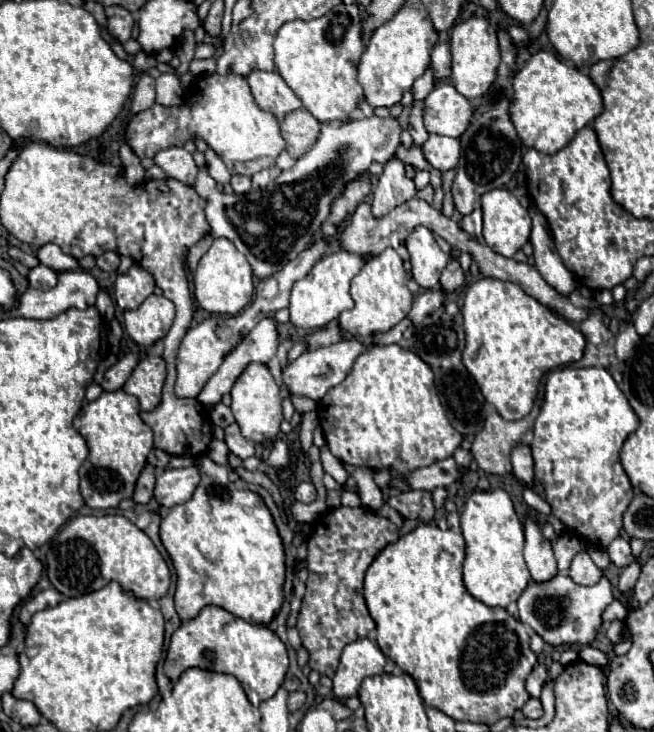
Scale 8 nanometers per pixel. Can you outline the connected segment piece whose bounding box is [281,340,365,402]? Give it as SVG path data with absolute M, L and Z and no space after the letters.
M341 340L331 346L321 346L317 350L303 352L297 360L289 362L281 370L281 384L287 388L291 396L307 396L318 402L325 396L329 389L343 382L345 376L351 372L355 358L365 350L365 346L357 340Z

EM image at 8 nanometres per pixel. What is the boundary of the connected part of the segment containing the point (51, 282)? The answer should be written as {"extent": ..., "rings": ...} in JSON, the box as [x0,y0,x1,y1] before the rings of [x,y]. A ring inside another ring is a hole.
{"extent":[27,266,55,290],"rings":[[[35,266],[29,270],[27,274],[27,280],[29,280],[29,286],[31,288],[37,288],[37,290],[51,290],[55,286],[55,272],[49,268],[49,266]]]}

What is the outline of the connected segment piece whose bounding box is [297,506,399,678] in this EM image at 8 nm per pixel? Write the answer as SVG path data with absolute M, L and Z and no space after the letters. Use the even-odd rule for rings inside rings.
M335 508L323 516L307 540L307 590L303 596L297 630L309 652L309 666L321 676L333 678L347 644L367 638L375 622L365 606L363 576L375 556L399 538L399 530L387 518L367 508Z

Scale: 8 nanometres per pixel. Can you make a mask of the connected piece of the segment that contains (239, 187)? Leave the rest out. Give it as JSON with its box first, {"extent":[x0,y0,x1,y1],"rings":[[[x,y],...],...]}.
{"extent":[231,174,251,194],"rings":[[[235,174],[231,178],[231,188],[237,192],[237,194],[247,194],[251,190],[251,180],[247,176],[239,176]]]}

